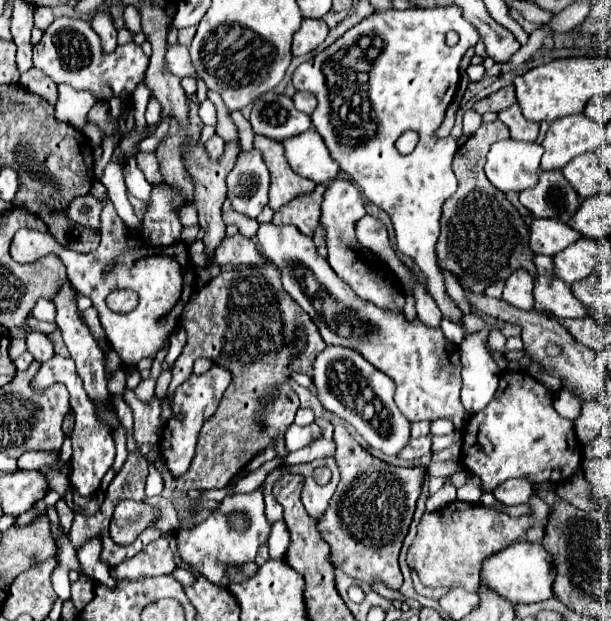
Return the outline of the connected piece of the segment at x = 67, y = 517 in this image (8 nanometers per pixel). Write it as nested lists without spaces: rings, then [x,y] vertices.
[[[60,498],[60,500],[56,502],[56,512],[58,512],[58,516],[60,516],[60,524],[64,526],[64,532],[68,532],[68,530],[70,530],[70,524],[72,524],[72,518],[74,518],[74,512],[72,512],[72,508],[66,504],[64,498]]]

